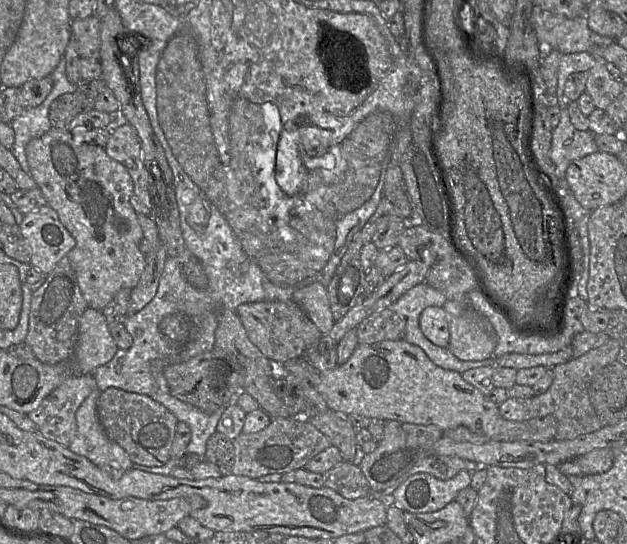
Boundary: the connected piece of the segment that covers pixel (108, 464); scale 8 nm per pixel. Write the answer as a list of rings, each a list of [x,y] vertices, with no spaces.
[[[98,389],[94,390],[76,411],[77,433],[68,448],[119,479],[133,468],[133,462],[128,453],[106,435],[100,424],[97,414],[100,393]]]

